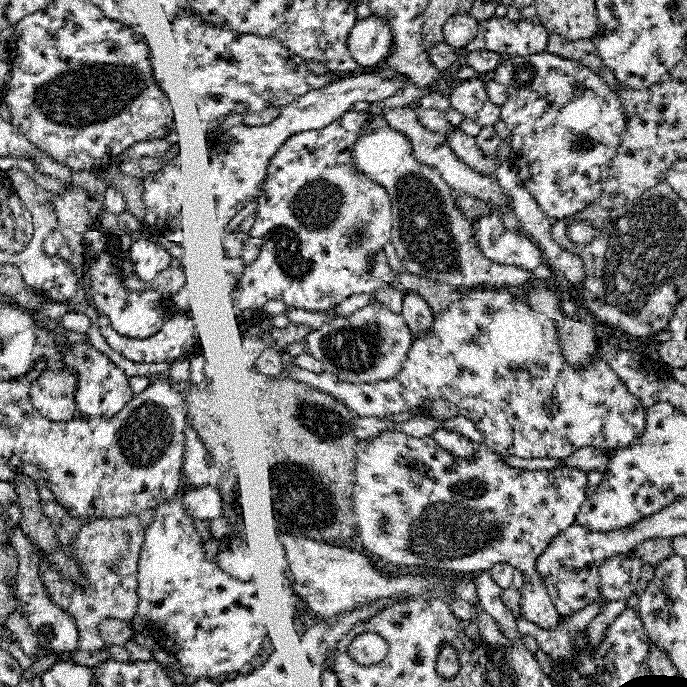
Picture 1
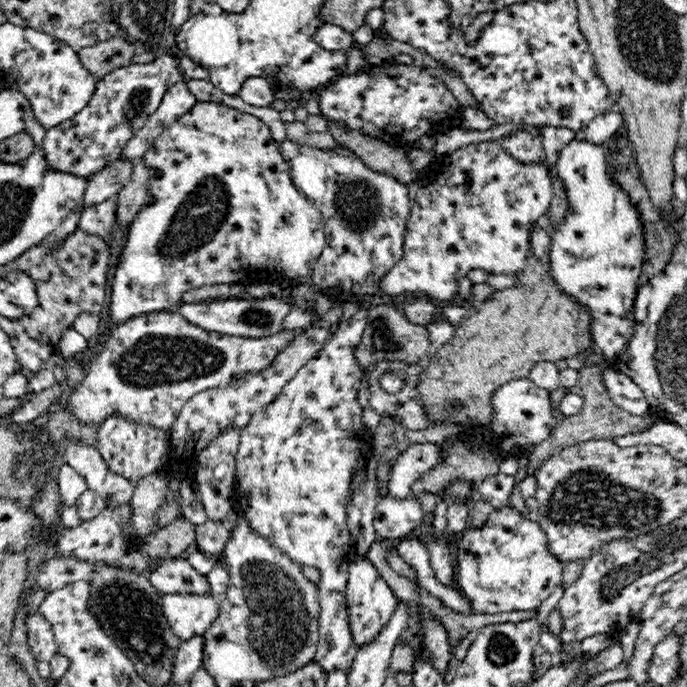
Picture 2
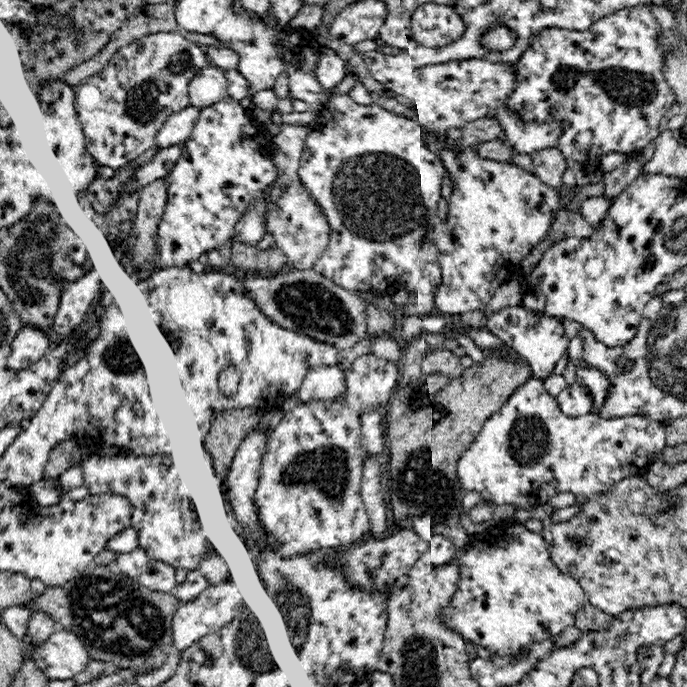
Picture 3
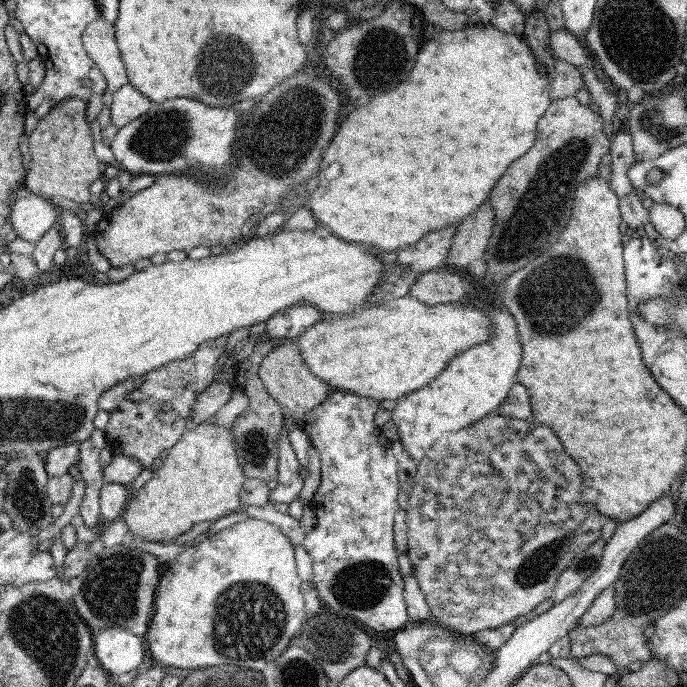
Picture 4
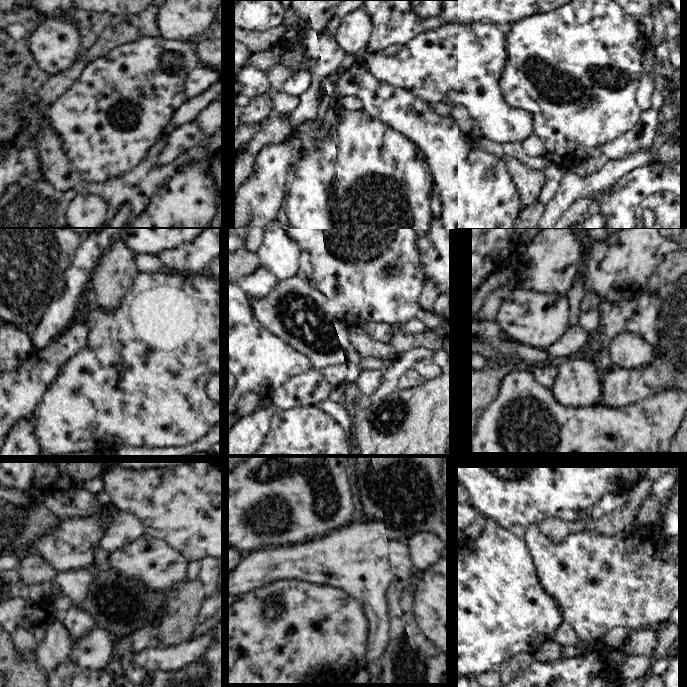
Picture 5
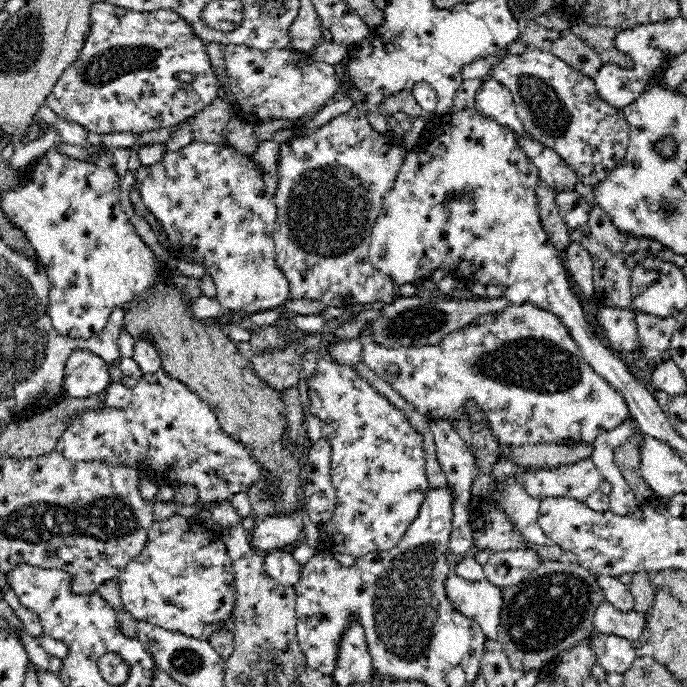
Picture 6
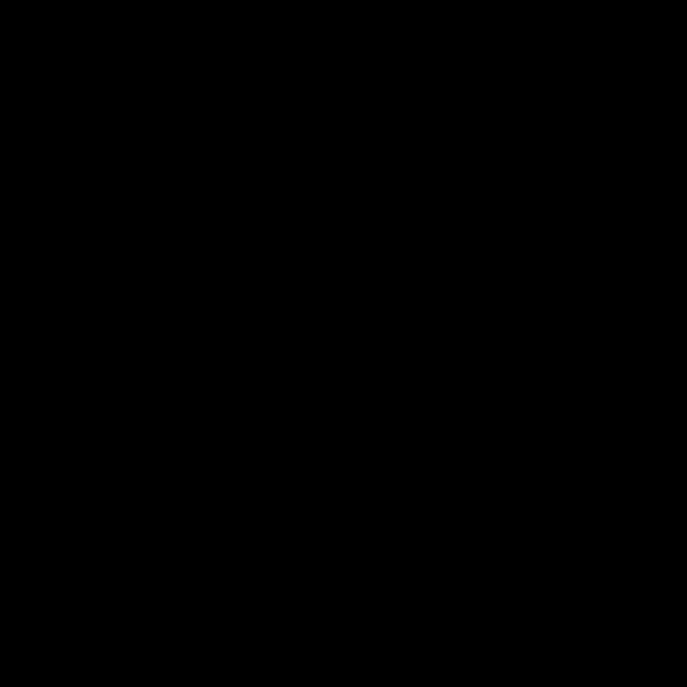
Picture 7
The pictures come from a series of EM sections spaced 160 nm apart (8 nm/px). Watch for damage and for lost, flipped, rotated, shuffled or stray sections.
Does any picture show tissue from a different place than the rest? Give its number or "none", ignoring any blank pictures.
4

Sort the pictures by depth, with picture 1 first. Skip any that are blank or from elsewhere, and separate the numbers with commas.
1, 5, 3, 6, 2

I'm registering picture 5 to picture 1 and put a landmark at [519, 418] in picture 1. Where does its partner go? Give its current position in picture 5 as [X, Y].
[184, 404]

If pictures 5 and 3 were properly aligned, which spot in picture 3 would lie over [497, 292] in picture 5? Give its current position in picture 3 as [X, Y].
[502, 300]

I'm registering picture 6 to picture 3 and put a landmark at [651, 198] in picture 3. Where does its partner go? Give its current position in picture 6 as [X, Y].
[51, 176]

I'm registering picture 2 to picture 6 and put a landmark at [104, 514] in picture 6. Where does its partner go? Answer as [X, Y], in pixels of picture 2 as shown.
[585, 509]

